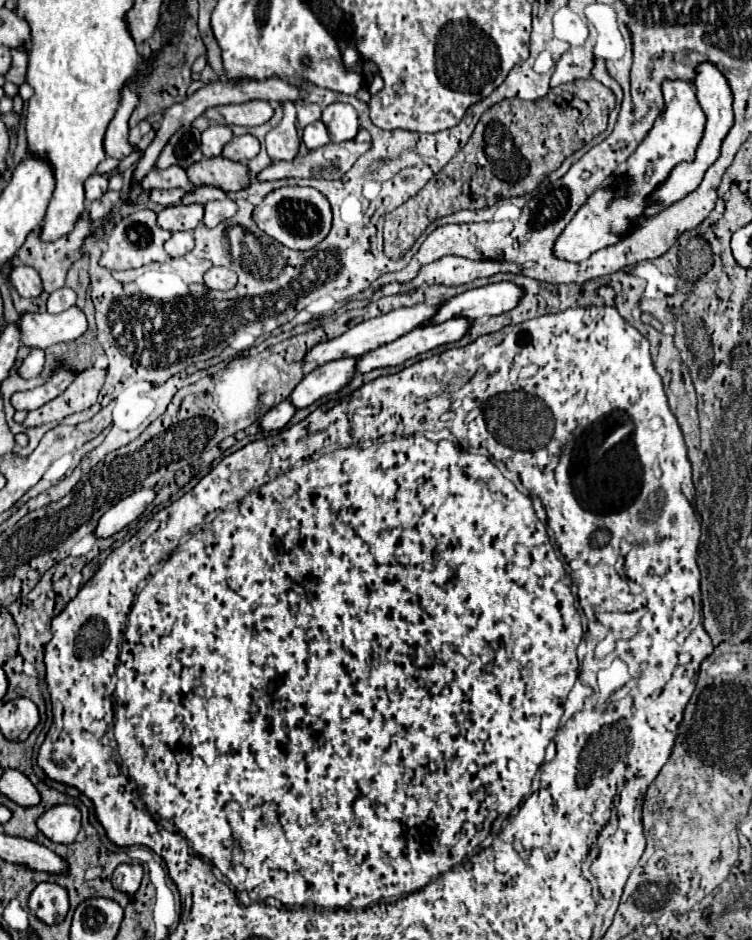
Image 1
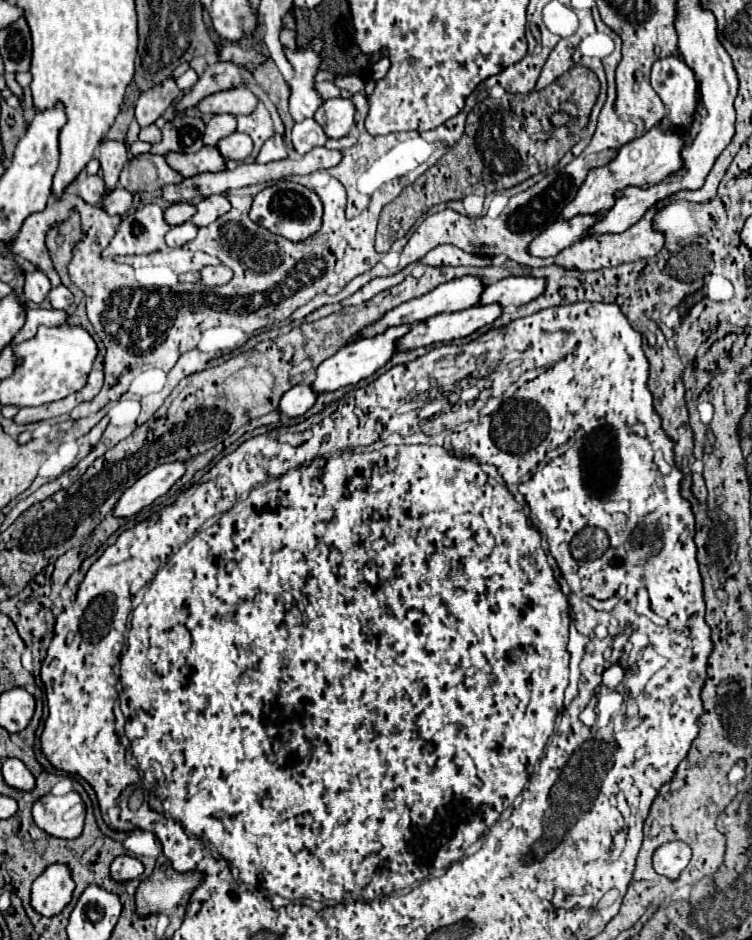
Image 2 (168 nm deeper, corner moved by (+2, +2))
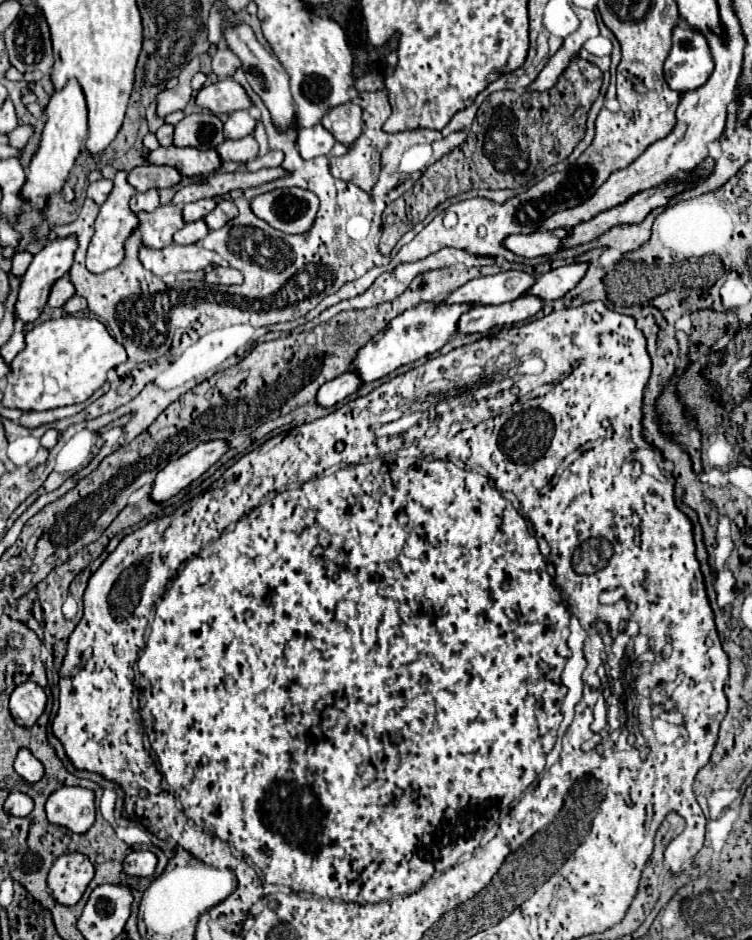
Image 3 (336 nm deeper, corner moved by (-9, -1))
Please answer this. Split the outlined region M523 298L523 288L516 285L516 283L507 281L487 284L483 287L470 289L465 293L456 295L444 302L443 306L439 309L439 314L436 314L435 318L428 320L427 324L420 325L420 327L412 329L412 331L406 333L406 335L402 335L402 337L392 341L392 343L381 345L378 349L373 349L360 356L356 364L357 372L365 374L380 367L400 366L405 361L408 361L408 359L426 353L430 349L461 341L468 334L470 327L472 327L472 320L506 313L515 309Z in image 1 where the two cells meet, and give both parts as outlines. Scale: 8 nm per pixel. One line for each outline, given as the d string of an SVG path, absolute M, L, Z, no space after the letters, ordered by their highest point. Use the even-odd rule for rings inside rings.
M502 281L487 284L448 299L440 307L439 314L428 320L427 324L444 323L457 317L476 320L500 315L515 309L523 298L523 288L516 283Z
M457 317L457 319L449 319L448 321L444 321L444 323L420 325L420 327L412 329L412 331L406 333L406 335L402 335L402 337L392 341L392 343L381 345L378 349L373 349L360 356L356 364L357 372L365 374L380 367L400 366L404 364L405 361L408 361L408 359L426 353L426 351L430 351L430 349L461 341L461 339L468 334L470 327L472 327L472 322L473 321L467 319L467 317Z

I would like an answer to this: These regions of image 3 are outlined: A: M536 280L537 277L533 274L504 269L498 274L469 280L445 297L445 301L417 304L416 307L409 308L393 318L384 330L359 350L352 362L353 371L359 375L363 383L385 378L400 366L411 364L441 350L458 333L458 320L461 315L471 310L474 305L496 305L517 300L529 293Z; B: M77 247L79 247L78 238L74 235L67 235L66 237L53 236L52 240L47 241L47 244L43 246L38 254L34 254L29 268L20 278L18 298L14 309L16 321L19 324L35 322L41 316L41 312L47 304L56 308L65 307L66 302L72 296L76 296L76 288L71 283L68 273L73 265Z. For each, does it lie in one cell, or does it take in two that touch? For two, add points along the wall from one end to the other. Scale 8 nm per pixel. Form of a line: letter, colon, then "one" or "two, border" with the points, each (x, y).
A: two, border (443, 301), (446, 303), (470, 302), (473, 305)
B: two, border (67, 275), (63, 275), (50, 288), (47, 299), (48, 303)

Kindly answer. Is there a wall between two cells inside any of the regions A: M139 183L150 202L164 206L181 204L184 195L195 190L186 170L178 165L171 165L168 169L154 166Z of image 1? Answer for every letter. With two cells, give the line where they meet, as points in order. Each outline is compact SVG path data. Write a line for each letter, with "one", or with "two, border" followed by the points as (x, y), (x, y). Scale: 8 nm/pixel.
A: two, border (187, 191), (183, 188), (172, 187), (154, 189), (147, 194)

